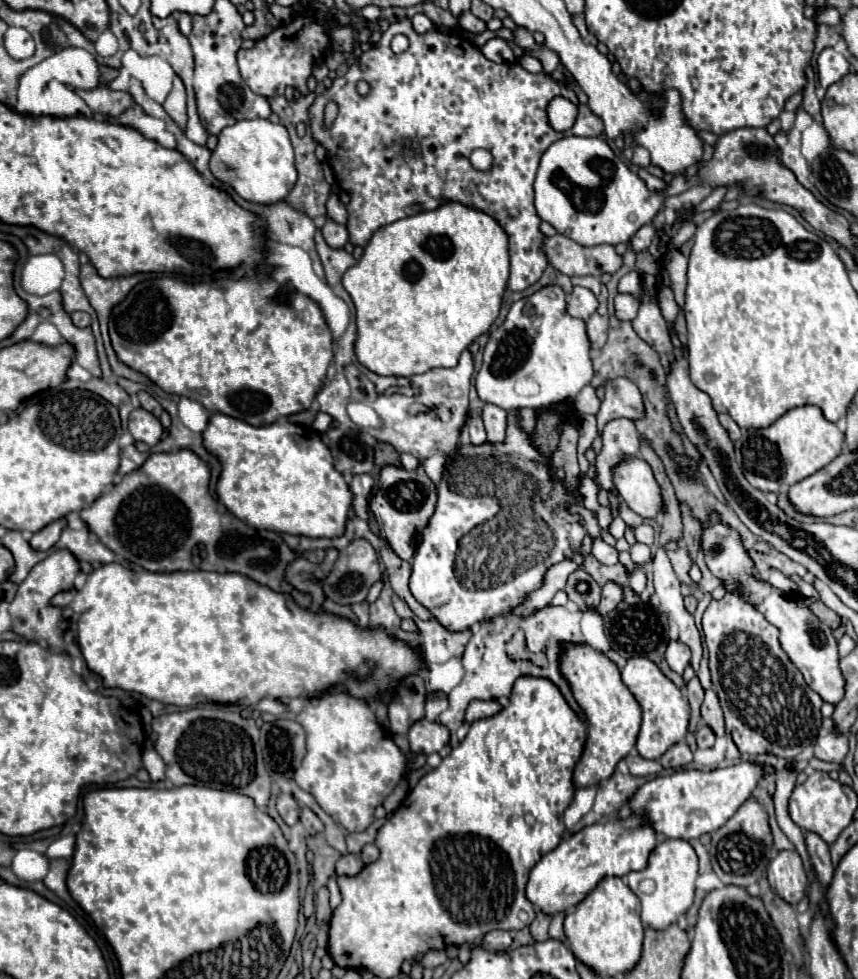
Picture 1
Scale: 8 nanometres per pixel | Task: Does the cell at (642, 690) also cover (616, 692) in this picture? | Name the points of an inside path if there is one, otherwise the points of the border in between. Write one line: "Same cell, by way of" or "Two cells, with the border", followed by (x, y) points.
Two cells, with the border (621, 668), (622, 681), (630, 689), (635, 700), (638, 701), (639, 708), (642, 708), (642, 724), (634, 751)

